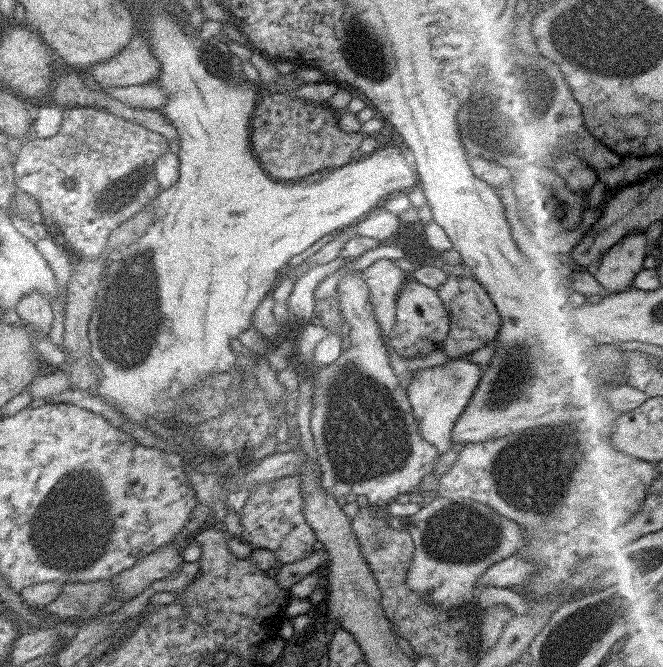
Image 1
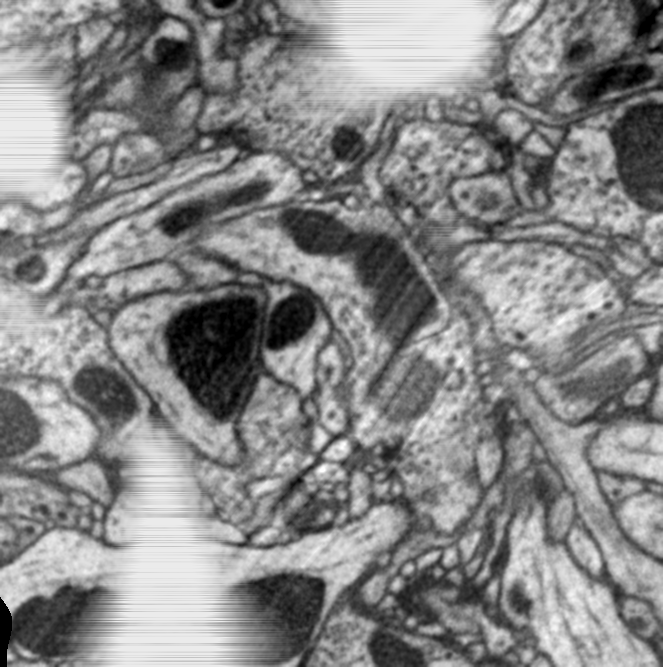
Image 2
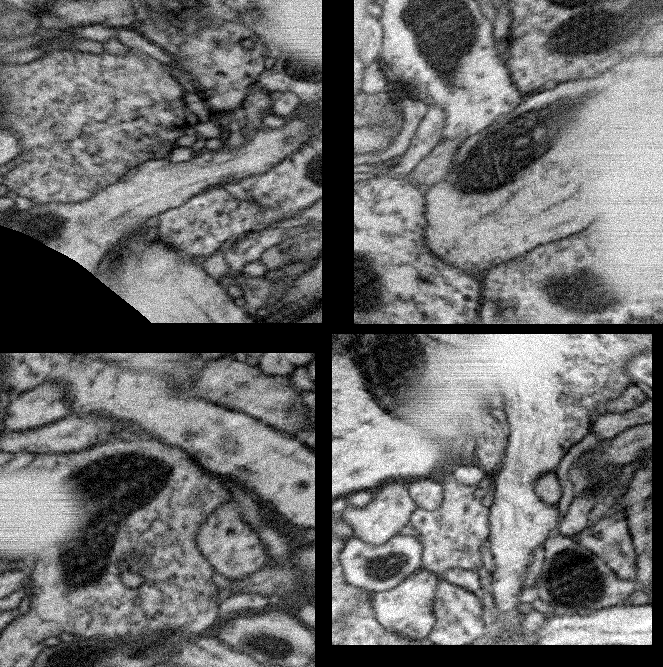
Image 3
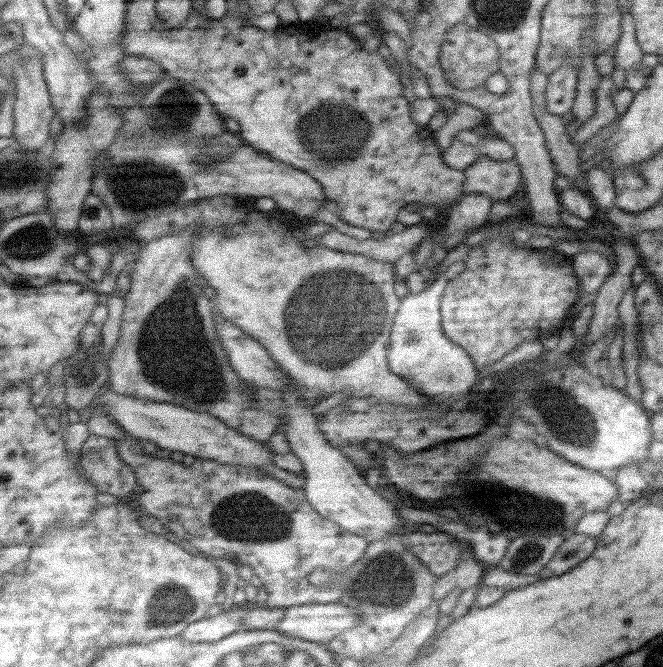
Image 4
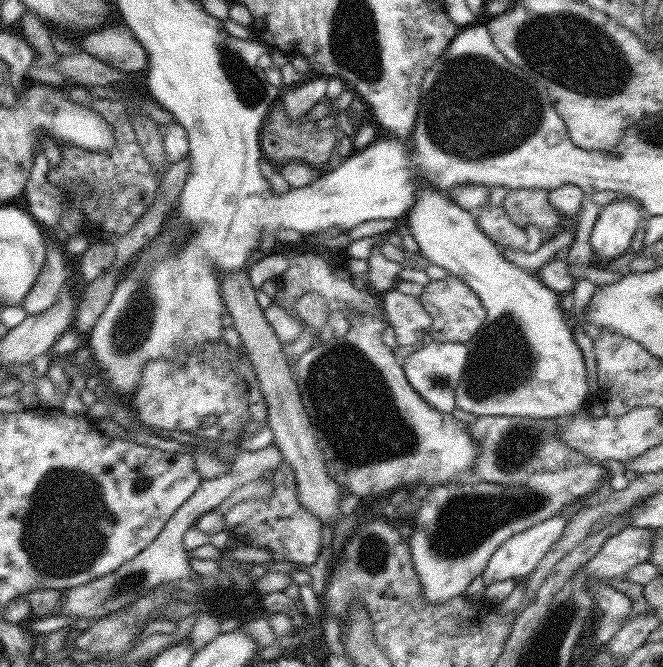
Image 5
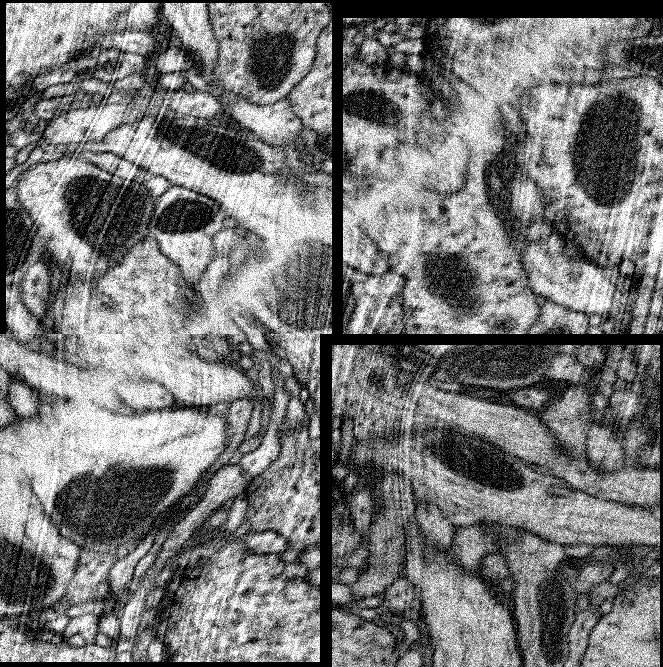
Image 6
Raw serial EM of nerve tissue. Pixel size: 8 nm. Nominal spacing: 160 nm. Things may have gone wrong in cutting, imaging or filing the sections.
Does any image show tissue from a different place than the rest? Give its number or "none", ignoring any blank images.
none

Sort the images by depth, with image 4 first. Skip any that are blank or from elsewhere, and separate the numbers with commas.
4, 6, 2, 5, 1, 3

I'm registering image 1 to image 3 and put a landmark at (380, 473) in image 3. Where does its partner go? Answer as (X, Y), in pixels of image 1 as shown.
(312, 233)

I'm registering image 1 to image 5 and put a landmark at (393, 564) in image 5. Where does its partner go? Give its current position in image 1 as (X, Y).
(393, 548)

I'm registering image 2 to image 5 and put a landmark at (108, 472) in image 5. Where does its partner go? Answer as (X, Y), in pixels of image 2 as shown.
(625, 207)

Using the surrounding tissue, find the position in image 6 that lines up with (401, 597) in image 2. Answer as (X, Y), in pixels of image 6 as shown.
(260, 488)

